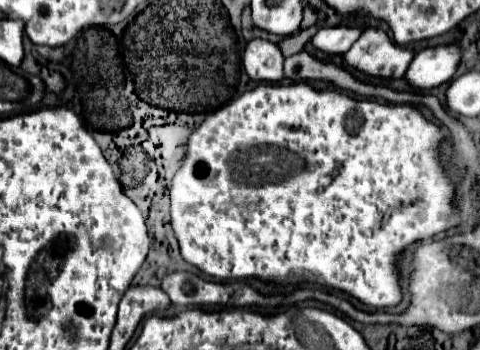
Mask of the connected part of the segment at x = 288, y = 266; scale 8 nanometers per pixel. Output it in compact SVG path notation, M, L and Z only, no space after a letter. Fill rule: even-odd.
M308 83L258 85L256 89L246 91L238 99L226 103L218 111L206 115L204 123L190 135L186 161L176 173L172 181L172 189L170 189L171 224L176 233L176 239L180 243L182 257L188 263L200 267L204 273L218 277L222 281L244 279L244 277L254 277L254 275L260 279L286 281L296 287L316 285L316 281L322 281L320 285L346 291L352 297L376 309L398 305L400 287L398 287L398 275L396 275L396 263L394 263L396 253L406 243L412 243L418 239L432 239L436 233L448 231L450 227L456 227L464 221L462 213L456 211L454 207L454 185L446 177L438 161L438 143L442 139L444 139L442 131L432 121L426 121L414 107L408 107L408 105L390 105L390 103L378 103L378 101L368 101L368 99L352 99L346 93L340 93L336 89L316 91ZM372 129L378 129L378 135L372 135ZM234 157L238 157L236 163L240 163L240 171L236 173L238 181L234 181L232 165L230 165Z

